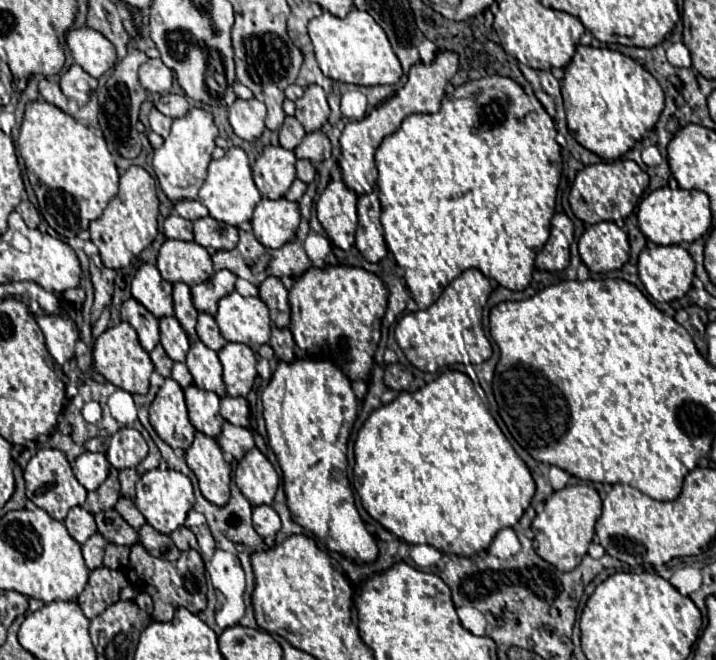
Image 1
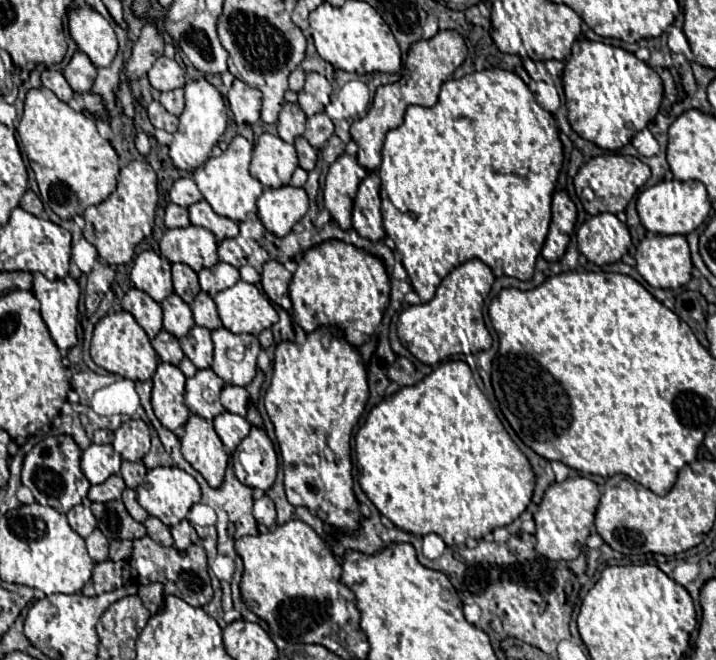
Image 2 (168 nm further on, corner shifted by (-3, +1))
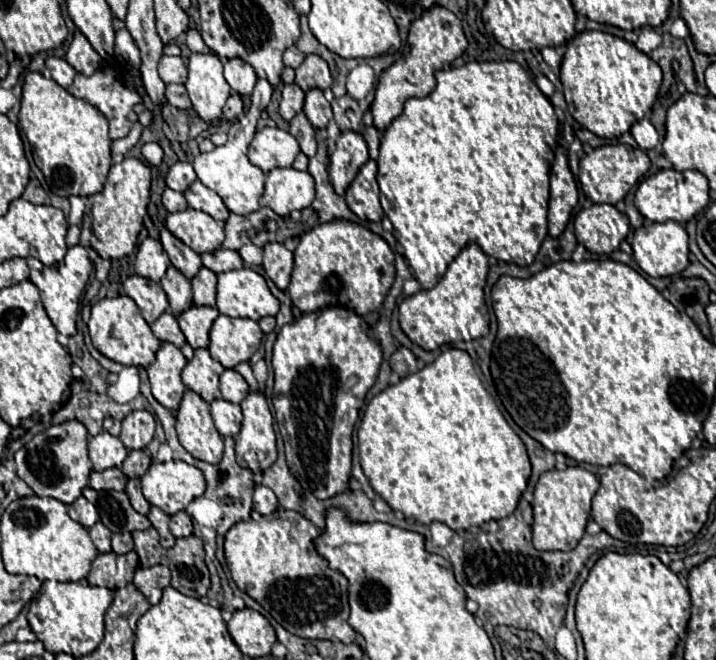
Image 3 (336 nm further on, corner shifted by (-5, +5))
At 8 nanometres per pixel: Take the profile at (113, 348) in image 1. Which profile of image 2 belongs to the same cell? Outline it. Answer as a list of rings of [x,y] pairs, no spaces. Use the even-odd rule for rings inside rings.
[[[127,311],[107,315],[95,325],[95,333],[91,341],[91,359],[105,371],[121,375],[131,381],[149,381],[155,375],[159,363],[159,357],[151,347],[147,333],[137,325],[133,315]]]

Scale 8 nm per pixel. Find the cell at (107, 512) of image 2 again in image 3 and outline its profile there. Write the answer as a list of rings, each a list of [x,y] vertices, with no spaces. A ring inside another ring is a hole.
[[[85,487],[83,495],[93,501],[93,505],[97,505],[101,523],[113,533],[151,527],[149,519],[131,507],[125,491],[95,491],[91,487]]]

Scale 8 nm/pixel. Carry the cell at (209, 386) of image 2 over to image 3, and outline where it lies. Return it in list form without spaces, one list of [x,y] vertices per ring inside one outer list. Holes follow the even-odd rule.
[[[195,349],[193,359],[187,361],[181,377],[183,383],[193,389],[195,393],[199,393],[203,399],[213,401],[217,397],[221,397],[219,393],[219,375],[225,371],[225,367],[211,357],[209,349]]]

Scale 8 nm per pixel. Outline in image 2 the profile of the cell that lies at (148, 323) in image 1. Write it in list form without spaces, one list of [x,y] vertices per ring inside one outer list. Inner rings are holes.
[[[129,289],[125,293],[121,305],[145,329],[149,339],[153,339],[161,331],[161,305],[155,303],[147,293],[143,293],[139,289]]]

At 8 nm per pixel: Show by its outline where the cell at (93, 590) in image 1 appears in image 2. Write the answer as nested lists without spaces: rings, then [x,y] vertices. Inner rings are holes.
[[[109,560],[103,561],[103,563],[96,563],[91,578],[92,583],[89,581],[83,587],[83,595],[95,597],[95,595],[109,592],[123,586],[125,582],[122,577],[123,564],[124,561]]]

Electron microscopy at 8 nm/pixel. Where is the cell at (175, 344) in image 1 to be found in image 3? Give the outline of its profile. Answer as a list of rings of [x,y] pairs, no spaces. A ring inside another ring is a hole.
[[[169,267],[167,273],[161,279],[161,287],[167,293],[169,305],[173,309],[173,313],[181,313],[181,309],[187,309],[193,301],[191,297],[191,281],[177,269],[177,267]]]

